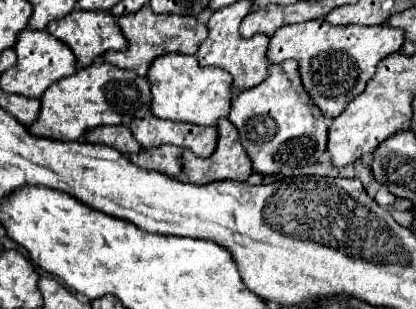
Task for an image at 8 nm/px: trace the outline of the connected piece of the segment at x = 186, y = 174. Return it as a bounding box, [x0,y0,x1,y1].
[183,118,251,184]

